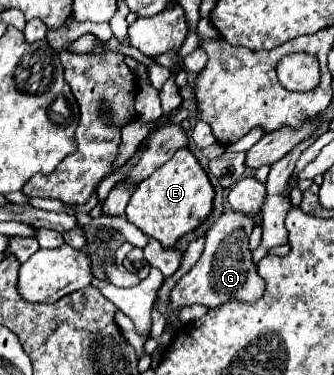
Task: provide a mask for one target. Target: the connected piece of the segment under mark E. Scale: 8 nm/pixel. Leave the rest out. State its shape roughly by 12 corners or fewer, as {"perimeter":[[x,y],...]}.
{"perimeter":[[184,147],[144,179],[126,217],[166,249],[214,209]]}

